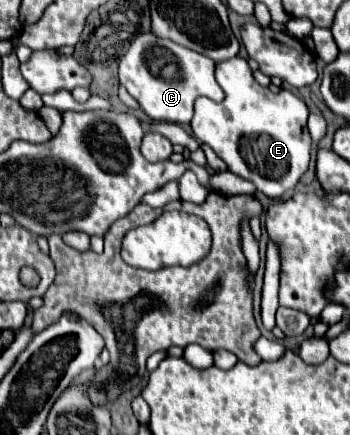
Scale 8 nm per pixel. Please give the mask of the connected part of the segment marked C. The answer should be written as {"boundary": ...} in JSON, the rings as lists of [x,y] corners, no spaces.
{"boundary":[[[143,33],[131,41],[129,51],[119,59],[119,81],[139,101],[141,109],[153,121],[169,121],[189,125],[193,103],[197,97],[223,101],[223,89],[215,81],[215,63],[205,55],[181,47],[169,39],[157,39],[153,33]]]}

